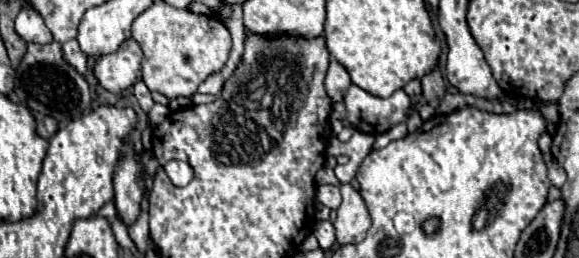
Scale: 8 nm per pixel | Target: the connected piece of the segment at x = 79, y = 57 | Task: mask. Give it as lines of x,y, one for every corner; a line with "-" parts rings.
69,40
63,48
63,56
65,60
77,68
79,74
85,74
85,68
87,68
87,56
81,54
81,48
77,46
77,40

